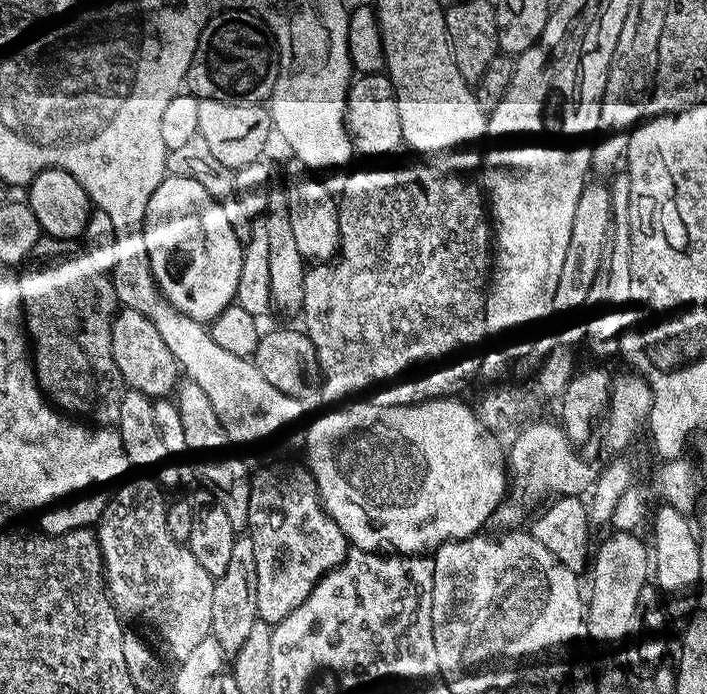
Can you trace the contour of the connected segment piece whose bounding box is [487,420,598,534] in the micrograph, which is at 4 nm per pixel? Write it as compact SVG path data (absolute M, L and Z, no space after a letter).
M536 420L533 424L528 424L512 440L512 448L506 452L506 467L510 473L510 483L504 501L494 510L494 514L488 519L487 527L493 533L503 534L519 529L524 519L529 519L528 511L531 508L539 509L547 505L558 496L578 496L583 497L585 493L592 488L596 481L598 468L592 465L590 461L583 460L579 456L577 445L569 440L563 427L559 423L551 424L548 420Z

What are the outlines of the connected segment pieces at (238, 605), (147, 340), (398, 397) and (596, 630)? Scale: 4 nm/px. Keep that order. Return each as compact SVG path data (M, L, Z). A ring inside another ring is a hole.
M237 535L230 554L230 562L226 565L223 574L215 577L215 582L212 613L210 613L210 622L212 623L210 634L221 643L225 657L231 658L238 650L242 650L242 642L246 642L250 629L254 627L254 622L260 619L258 614L258 561L254 558L254 542L251 536Z
M121 307L113 317L111 326L111 345L114 362L118 365L125 385L131 391L141 392L153 398L168 398L175 393L177 384L182 379L182 369L166 346L162 334L158 334L154 322L146 318L146 314L138 314L138 310Z
M388 164L385 168L360 168L357 172L352 172L344 180L344 189L338 192L338 230L340 231L340 250L338 255L327 262L316 262L311 265L304 273L304 307L302 309L302 317L304 316L303 331L307 332L310 342L314 342L314 350L318 354L318 362L320 363L320 375L322 377L322 389L324 388L324 396L328 400L336 400L332 402L348 402L353 398L360 398L363 392L372 392L376 388L375 403L389 404L390 406L402 406L403 404L421 404L427 400L439 400L441 398L451 397L459 388L464 388L473 379L477 379L480 371L480 356L476 347L483 342L484 336L489 335L486 326L486 289L490 284L490 245L494 240L494 232L490 227L490 216L486 211L486 204L480 201L480 192L468 180L463 180L463 175L448 174L452 176L443 176L440 172L435 172L432 168L427 168L424 164Z
M613 531L611 533L612 537L609 538L608 541L605 542L604 545L597 547L594 552L594 559L590 564L590 573L592 572L592 596L590 592L590 599L586 604L586 632L590 637L593 636L596 640L601 640L604 644L612 644L617 640L617 642L623 642L628 639L628 631L630 630L630 622L634 622L634 606L638 606L638 590L642 590L642 586L646 583L650 576L650 548L647 543L644 544L639 540L636 534L632 532L620 532Z

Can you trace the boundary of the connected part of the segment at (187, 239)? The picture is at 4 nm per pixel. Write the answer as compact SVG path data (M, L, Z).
M165 175L146 206L144 237L156 285L179 312L210 322L235 301L244 244L234 234L219 202L194 178Z

